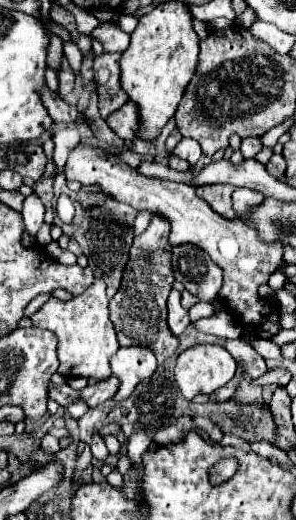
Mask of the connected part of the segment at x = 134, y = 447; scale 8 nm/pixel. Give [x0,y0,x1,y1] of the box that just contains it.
[128,431,150,469]

